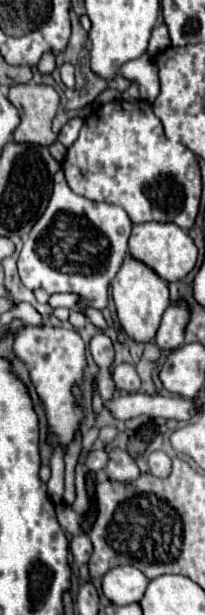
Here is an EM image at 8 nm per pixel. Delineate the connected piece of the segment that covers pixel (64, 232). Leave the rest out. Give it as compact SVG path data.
M61 170L55 174L47 210L31 228L27 242L19 252L17 268L21 282L29 290L41 288L47 294L77 292L83 302L103 310L107 306L109 284L127 256L129 234L131 220L121 206L99 204L73 194Z

